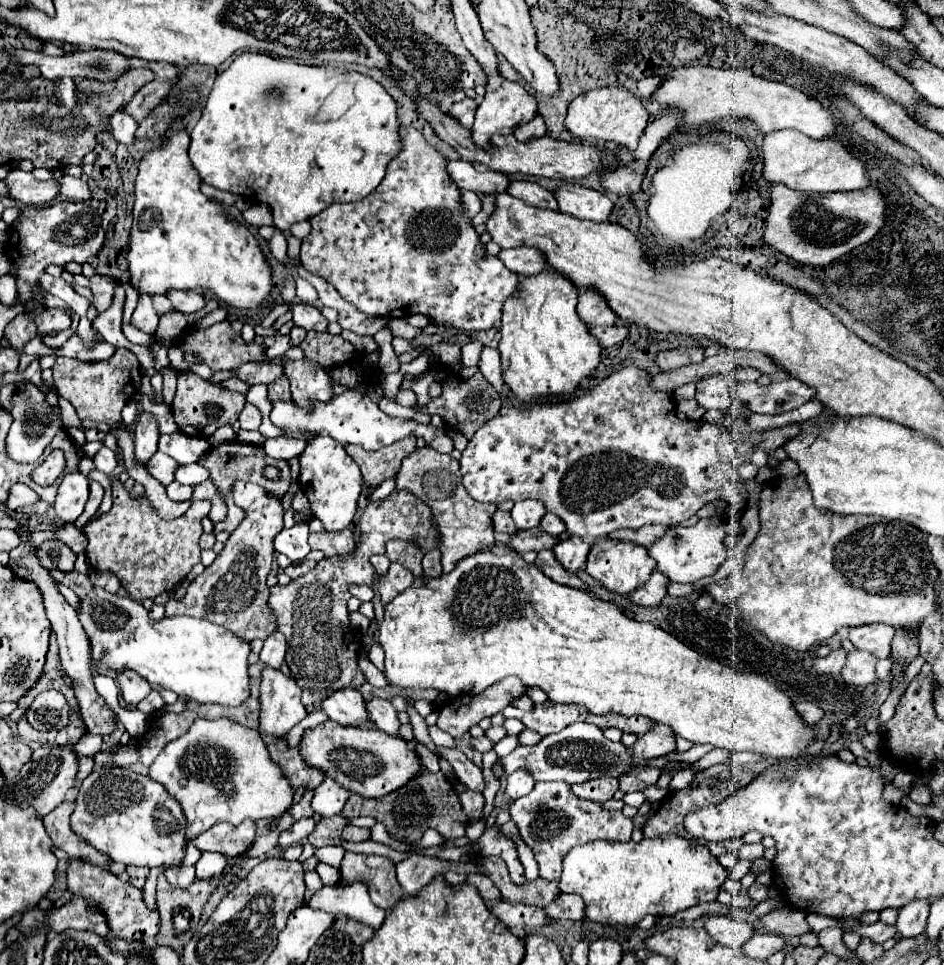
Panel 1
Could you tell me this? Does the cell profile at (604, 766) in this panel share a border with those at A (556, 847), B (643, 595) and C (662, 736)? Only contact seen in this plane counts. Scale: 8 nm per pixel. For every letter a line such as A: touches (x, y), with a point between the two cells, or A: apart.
A: touches (554, 781)
B: apart
C: touches (633, 757)

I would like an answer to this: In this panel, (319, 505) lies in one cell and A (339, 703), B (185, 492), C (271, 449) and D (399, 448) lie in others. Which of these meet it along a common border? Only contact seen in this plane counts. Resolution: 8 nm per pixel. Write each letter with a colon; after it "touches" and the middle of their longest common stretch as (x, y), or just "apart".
A: apart
B: apart
C: touches (303, 450)
D: touches (355, 463)

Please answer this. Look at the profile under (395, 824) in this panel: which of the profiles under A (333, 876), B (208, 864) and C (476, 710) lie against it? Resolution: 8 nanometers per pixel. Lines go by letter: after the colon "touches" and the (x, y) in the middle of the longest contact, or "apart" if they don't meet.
A: apart
B: apart
C: apart

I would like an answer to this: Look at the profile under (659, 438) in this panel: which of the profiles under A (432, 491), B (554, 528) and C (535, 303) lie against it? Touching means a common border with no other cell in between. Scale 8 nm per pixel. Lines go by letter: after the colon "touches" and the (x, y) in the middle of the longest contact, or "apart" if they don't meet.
A: touches (468, 492)
B: touches (558, 518)
C: touches (526, 405)

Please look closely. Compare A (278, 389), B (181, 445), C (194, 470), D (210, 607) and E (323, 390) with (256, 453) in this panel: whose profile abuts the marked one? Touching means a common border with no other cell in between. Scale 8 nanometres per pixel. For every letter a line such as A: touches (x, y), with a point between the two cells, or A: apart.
A: apart
B: touches (202, 453)
C: touches (203, 469)
D: touches (256, 484)
E: apart

